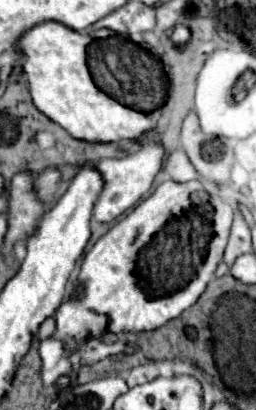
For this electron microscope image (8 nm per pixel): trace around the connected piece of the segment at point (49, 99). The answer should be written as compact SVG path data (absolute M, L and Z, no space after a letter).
M44 21L44 23L38 23L32 29L28 29L16 41L16 49L26 59L22 71L28 77L28 89L30 89L32 101L48 119L52 119L54 123L64 127L76 139L84 139L84 141L92 141L92 143L114 143L114 141L124 141L124 139L138 139L148 129L152 129L156 125L156 121L150 115L144 115L142 111L134 111L130 107L116 103L116 99L108 97L94 85L88 65L86 65L86 47L90 45L92 39L94 39L94 33L92 35L78 33L58 21Z

